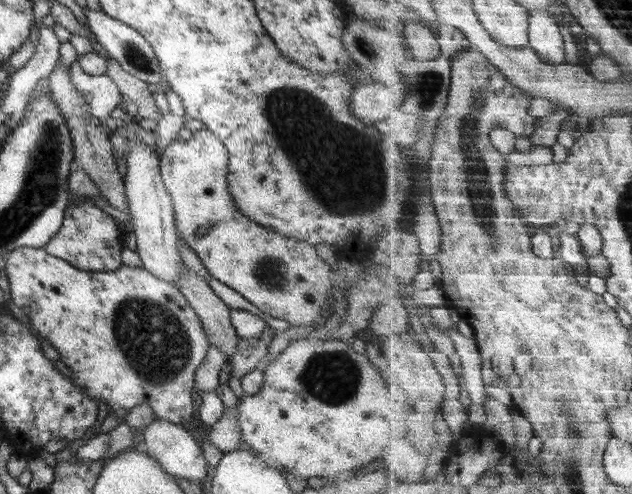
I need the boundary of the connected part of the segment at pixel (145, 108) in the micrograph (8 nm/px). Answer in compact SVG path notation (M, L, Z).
M110 56L108 57L105 76L116 84L124 103L134 103L139 119L159 120L163 115L155 107L152 97L153 88L146 82L127 74L117 62Z

